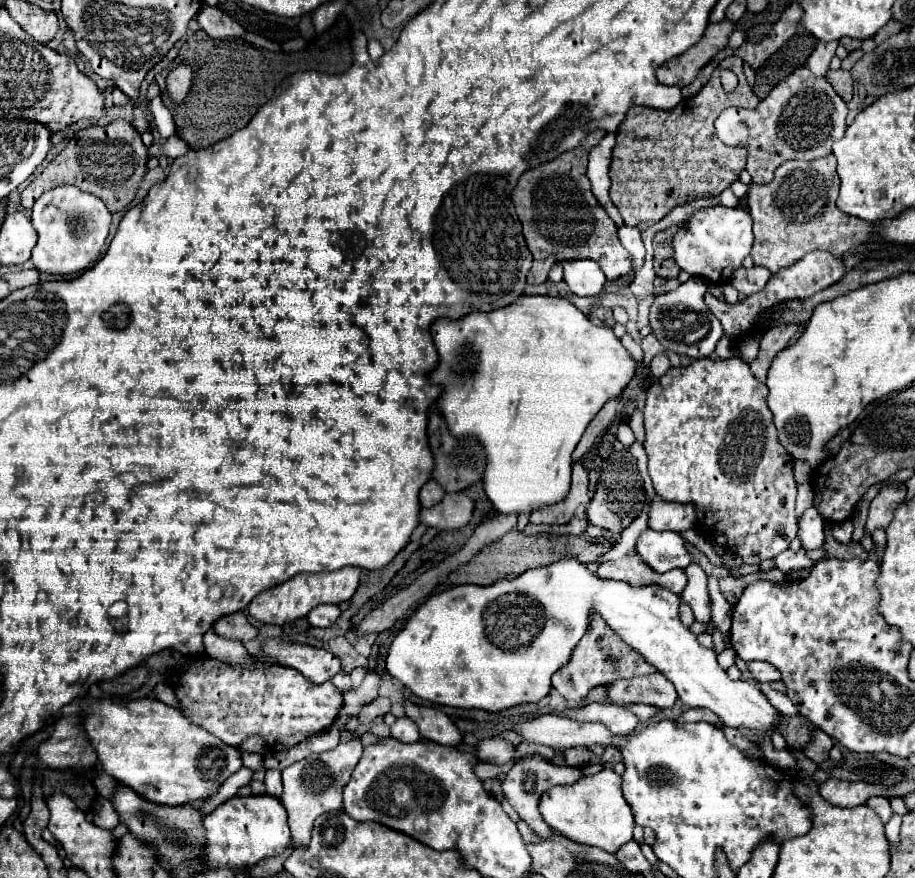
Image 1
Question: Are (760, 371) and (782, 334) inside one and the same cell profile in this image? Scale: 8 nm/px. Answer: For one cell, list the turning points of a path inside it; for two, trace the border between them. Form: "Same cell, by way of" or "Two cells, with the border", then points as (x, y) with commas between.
Same cell, by way of (770, 351)

